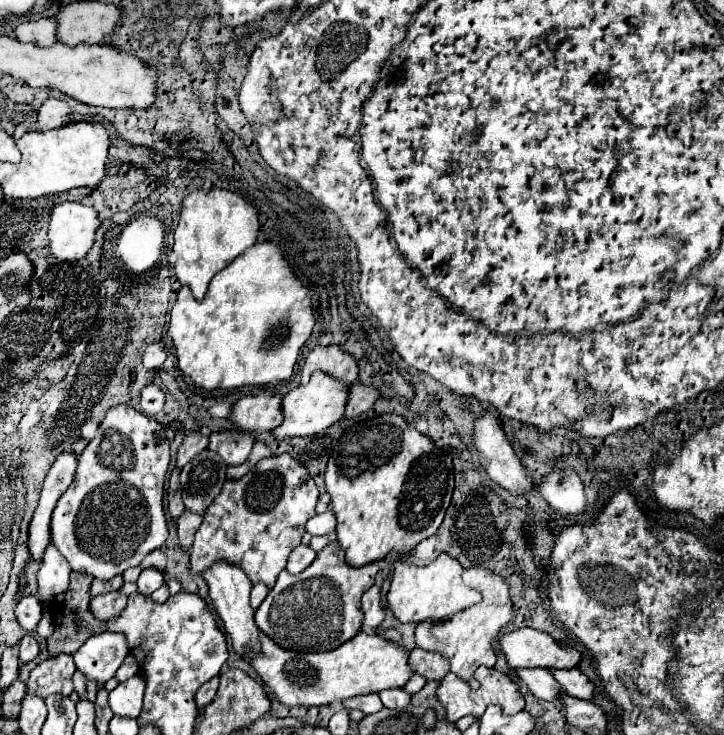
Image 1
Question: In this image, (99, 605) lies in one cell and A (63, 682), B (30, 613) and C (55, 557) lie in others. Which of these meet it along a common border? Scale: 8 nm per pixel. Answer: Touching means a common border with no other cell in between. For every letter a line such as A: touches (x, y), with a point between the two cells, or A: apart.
A: apart
B: apart
C: apart

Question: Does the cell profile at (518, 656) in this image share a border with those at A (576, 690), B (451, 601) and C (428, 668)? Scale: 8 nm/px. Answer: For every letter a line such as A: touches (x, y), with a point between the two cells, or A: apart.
A: touches (564, 668)
B: apart
C: apart

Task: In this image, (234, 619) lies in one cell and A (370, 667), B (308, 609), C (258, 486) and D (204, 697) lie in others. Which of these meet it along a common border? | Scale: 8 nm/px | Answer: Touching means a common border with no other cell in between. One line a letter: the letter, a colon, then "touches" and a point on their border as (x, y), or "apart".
A: touches (260, 649)
B: touches (256, 623)
C: touches (234, 566)
D: apart

